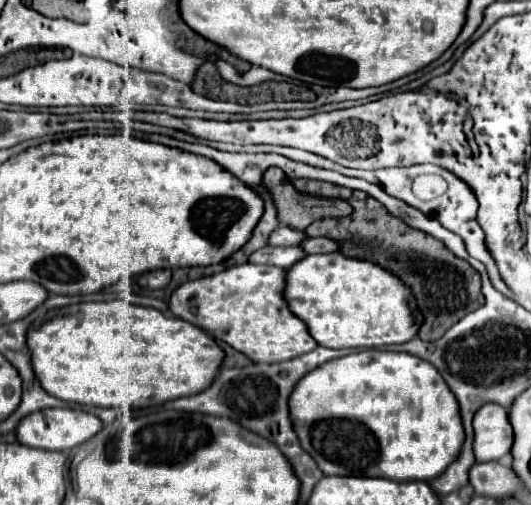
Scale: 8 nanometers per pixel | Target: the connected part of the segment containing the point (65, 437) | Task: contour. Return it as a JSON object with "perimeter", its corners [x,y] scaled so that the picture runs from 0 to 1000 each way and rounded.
{"perimeter":[[[79,810],[79,814],[60,818],[56,826],[45,826],[45,834],[38,834],[38,842],[30,850],[30,861],[41,881],[128,897],[143,881],[173,869],[181,857],[188,857],[188,850],[192,850],[192,834],[181,822],[169,822],[162,814],[151,814],[151,810]]]}

